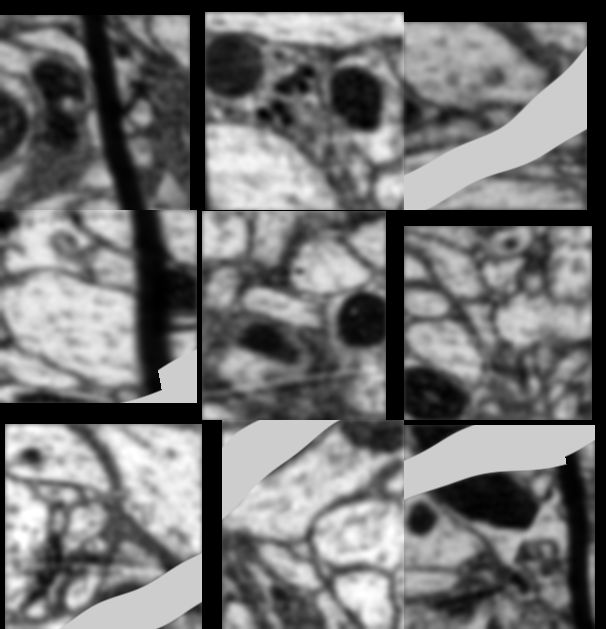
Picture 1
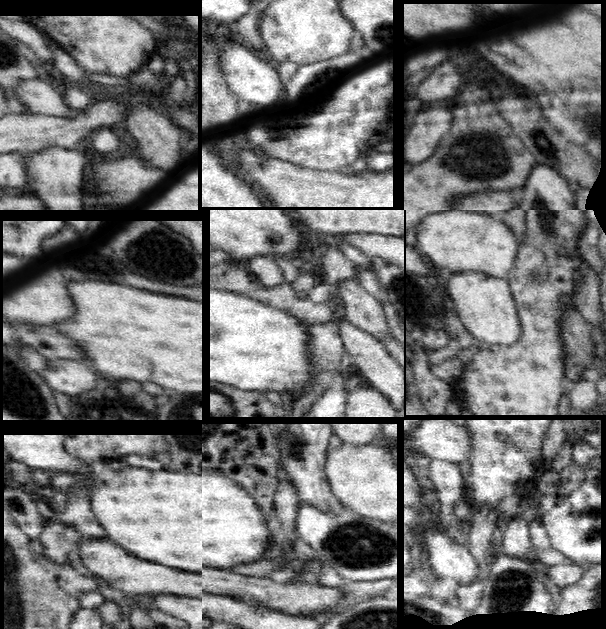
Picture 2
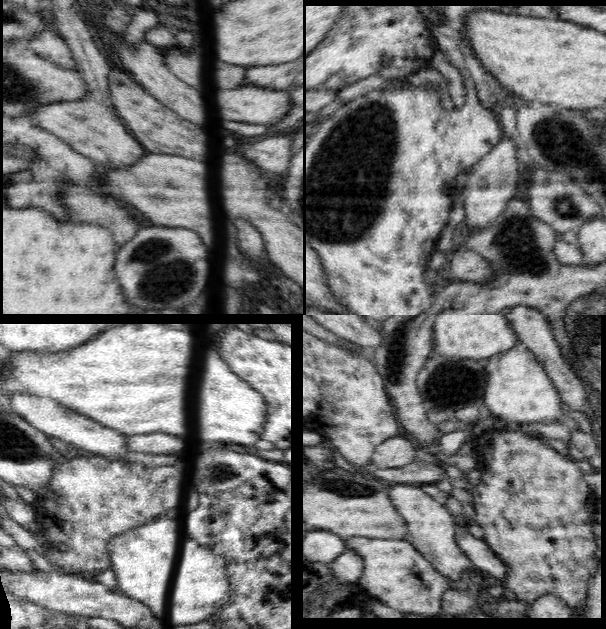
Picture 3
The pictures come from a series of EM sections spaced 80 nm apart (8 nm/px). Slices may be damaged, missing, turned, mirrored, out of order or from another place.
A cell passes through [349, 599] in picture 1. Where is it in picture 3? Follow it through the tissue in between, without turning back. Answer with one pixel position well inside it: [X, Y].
[515, 386]

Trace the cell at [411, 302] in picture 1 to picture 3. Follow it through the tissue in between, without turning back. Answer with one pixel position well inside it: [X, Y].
[395, 453]

